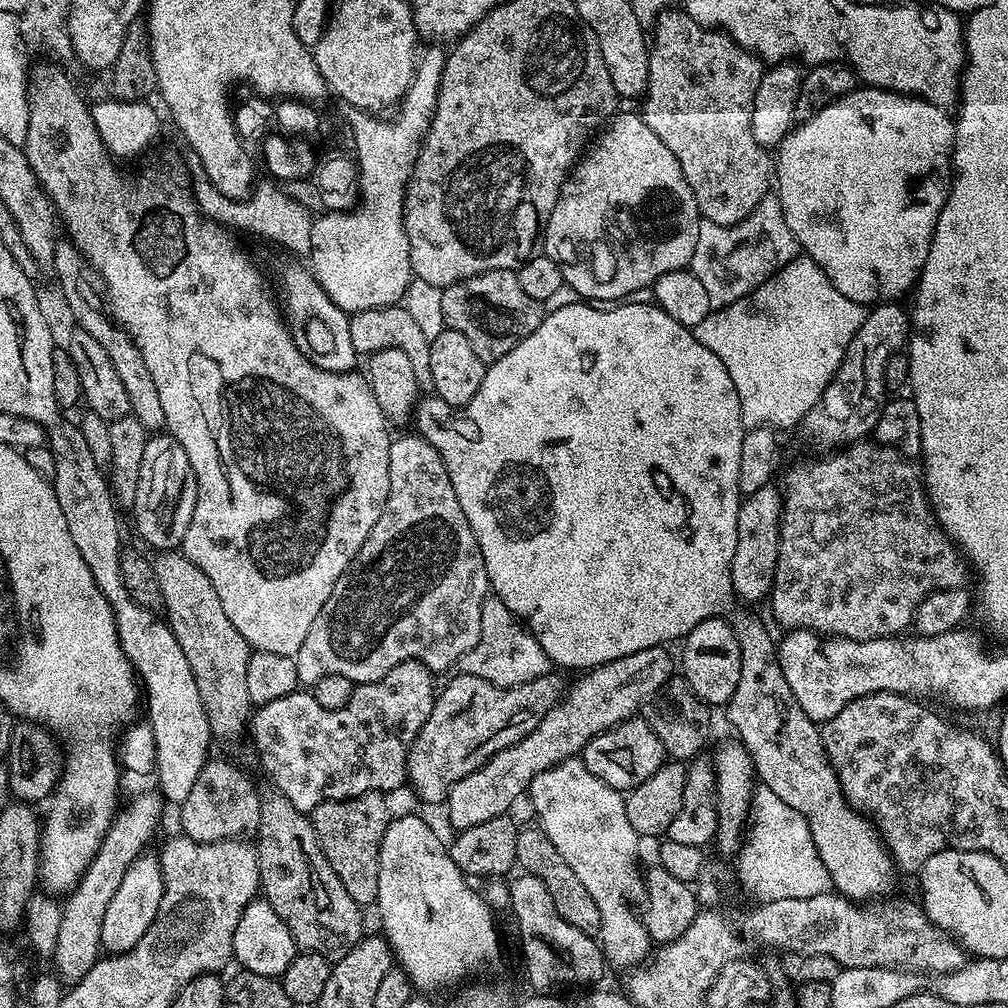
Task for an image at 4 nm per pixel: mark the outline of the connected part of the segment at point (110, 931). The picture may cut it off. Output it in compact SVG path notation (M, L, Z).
M141 854L126 870L118 890L114 890L114 898L110 898L110 906L106 906L106 914L102 914L103 951L108 954L128 952L138 942L142 942L142 934L150 930L154 918L158 914L162 894L164 893L164 872L160 868L159 855Z

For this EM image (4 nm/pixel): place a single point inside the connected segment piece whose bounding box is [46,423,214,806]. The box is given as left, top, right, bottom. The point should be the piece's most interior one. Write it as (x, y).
(181, 732)

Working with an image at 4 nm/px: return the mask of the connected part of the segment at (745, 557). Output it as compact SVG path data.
M772 486L760 488L752 495L743 497L738 510L738 546L734 546L732 579L730 588L752 604L769 595L776 578L776 563L780 553L780 522L782 519L782 496Z

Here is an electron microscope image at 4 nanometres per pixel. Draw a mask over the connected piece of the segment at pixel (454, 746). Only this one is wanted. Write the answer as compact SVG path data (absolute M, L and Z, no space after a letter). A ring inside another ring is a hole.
M549 674L542 678L534 678L525 684L513 688L494 686L482 678L453 675L453 680L445 688L439 689L436 701L432 704L430 718L422 726L420 733L408 751L407 783L428 804L438 805L448 799L448 792L459 779L472 771L479 770L492 756L499 751L514 746L520 739L526 738L534 730L551 708L559 703L566 692L566 683L560 676Z

